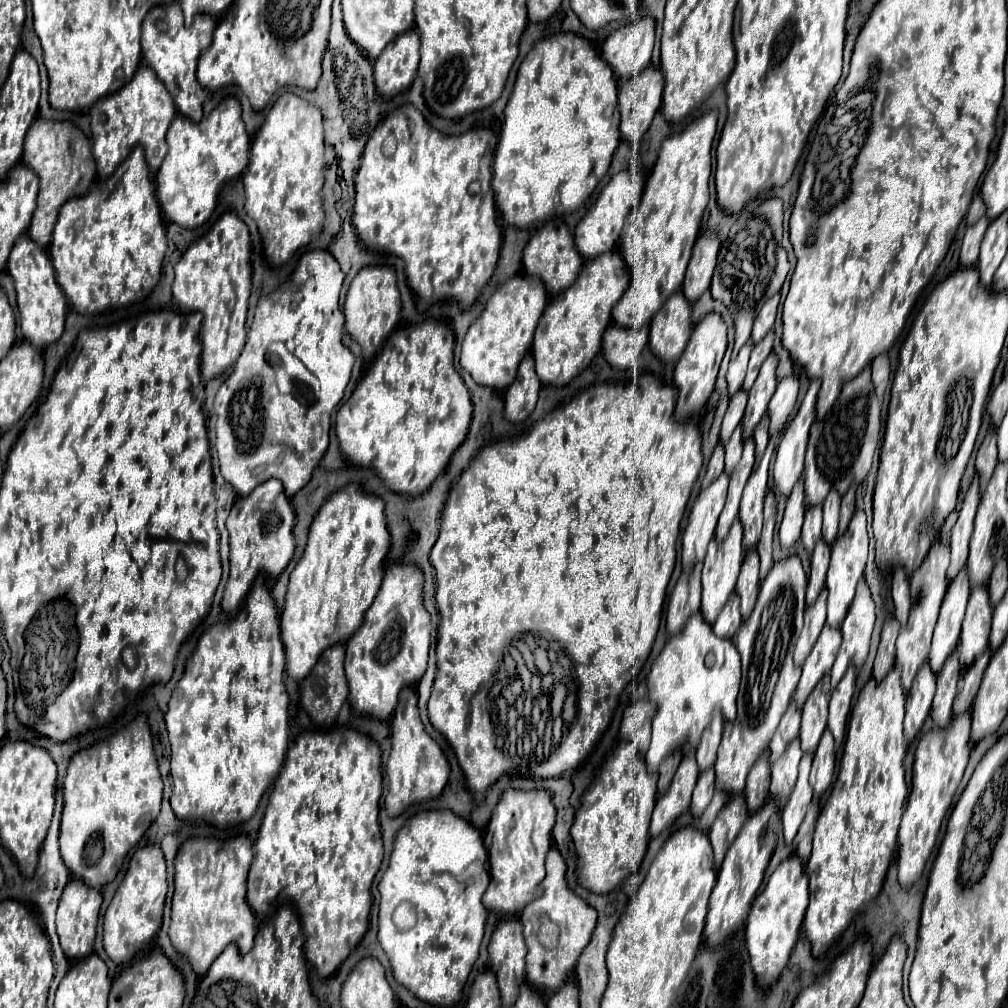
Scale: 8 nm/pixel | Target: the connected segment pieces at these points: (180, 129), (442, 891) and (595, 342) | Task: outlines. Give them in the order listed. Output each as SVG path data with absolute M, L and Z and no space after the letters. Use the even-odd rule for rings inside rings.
M227 96L207 118L189 122L177 114L167 130L167 156L157 172L157 200L167 220L183 228L201 226L217 204L219 188L229 178L239 178L249 158L249 134L243 122L243 110L235 96Z
M423 810L413 814L407 824L395 834L393 840L393 852L391 852L391 860L389 866L379 882L379 894L381 894L381 904L379 904L379 944L385 950L391 968L393 968L393 976L399 984L403 984L409 992L413 992L419 1000L435 1004L435 1006L453 1006L463 992L463 986L467 982L467 976L473 968L473 962L477 960L479 954L479 946L483 940L483 928L485 928L485 920L487 920L487 908L483 906L481 898L487 890L487 884L477 884L479 880L484 880L489 874L483 872L477 881L470 881L467 886L463 886L459 879L450 874L435 874L429 870L429 866L425 864L425 850L427 840L431 842L433 836L437 834L445 834L447 824L455 824L455 818L461 820L461 816L457 816L451 810ZM399 904L411 904L411 908L415 910L417 922L413 928L409 930L399 930L393 922L393 914L399 908Z
M607 252L583 264L579 278L571 288L551 298L535 330L533 358L535 372L543 384L565 386L569 384L601 348L603 330L611 324L611 308L629 286L629 268L619 252Z

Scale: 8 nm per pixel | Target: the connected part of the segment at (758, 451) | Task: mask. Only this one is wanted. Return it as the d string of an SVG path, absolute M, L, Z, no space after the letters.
M765 414L761 418L761 422L757 424L755 432L753 432L753 440L755 440L755 460L759 460L763 456L763 450L767 446L767 440L769 440L769 416Z

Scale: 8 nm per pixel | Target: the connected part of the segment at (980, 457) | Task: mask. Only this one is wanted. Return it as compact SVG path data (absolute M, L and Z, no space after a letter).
M991 428L975 458L975 468L981 478L981 490L985 490L987 482L995 470L995 464L997 464L997 434L995 434L995 428Z

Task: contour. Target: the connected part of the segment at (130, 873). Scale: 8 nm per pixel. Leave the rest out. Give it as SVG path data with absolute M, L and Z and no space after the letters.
M155 844L143 846L131 856L125 878L119 884L113 902L105 912L103 946L117 966L127 966L131 956L141 952L159 932L165 896L167 896L167 870L163 850Z

